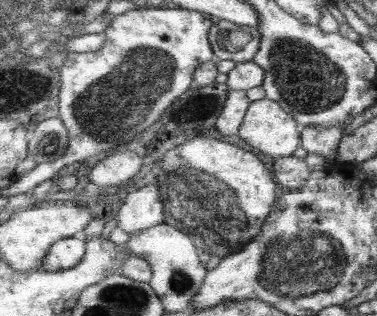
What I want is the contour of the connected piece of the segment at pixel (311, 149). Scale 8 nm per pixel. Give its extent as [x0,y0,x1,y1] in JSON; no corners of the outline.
[301,126,346,163]

